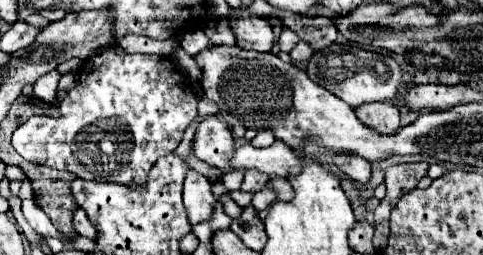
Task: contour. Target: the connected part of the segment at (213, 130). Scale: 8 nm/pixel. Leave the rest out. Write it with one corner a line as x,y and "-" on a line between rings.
215,114
203,116
195,130
193,150
199,160
227,172
227,160
233,152
233,134

